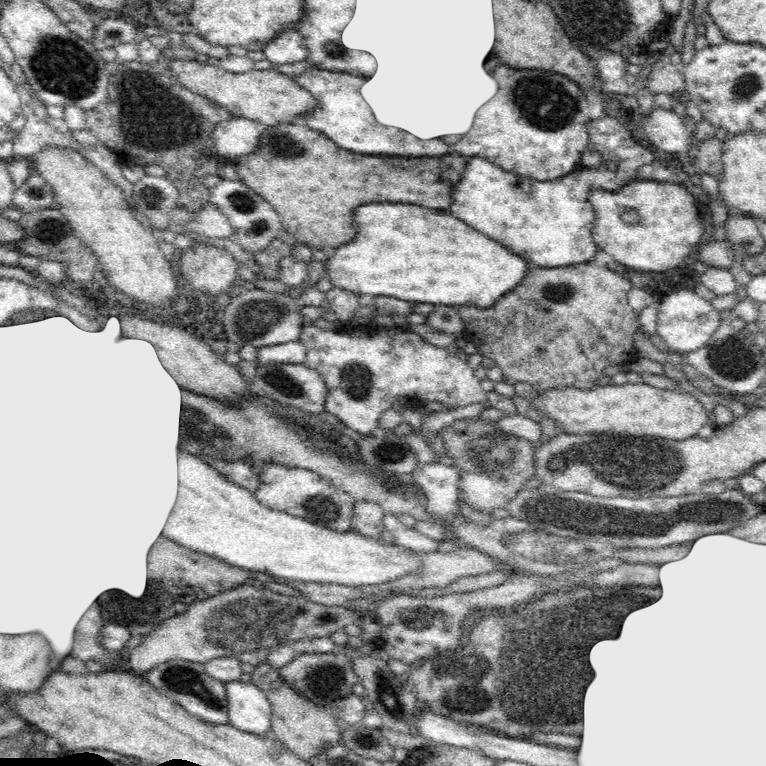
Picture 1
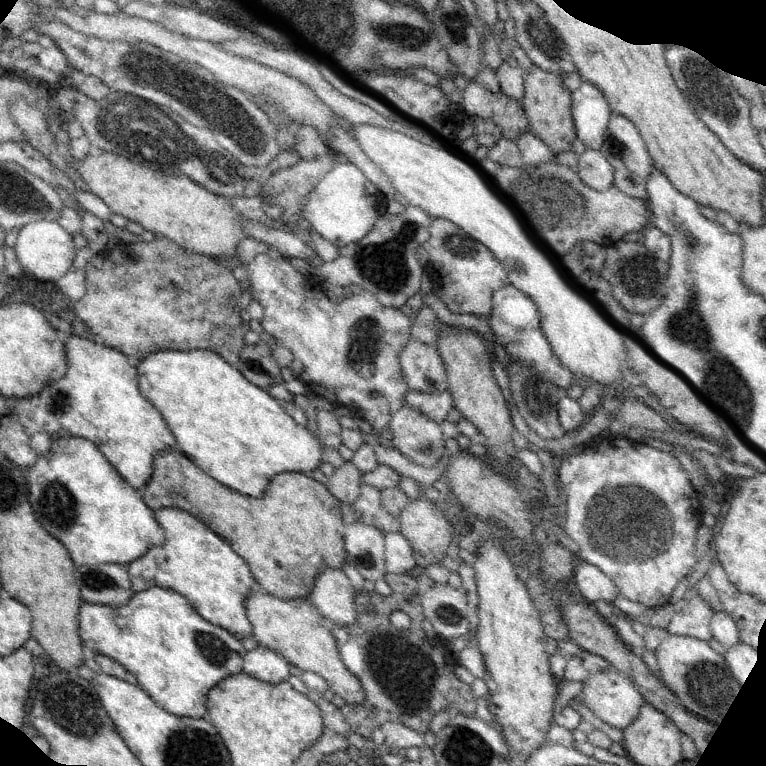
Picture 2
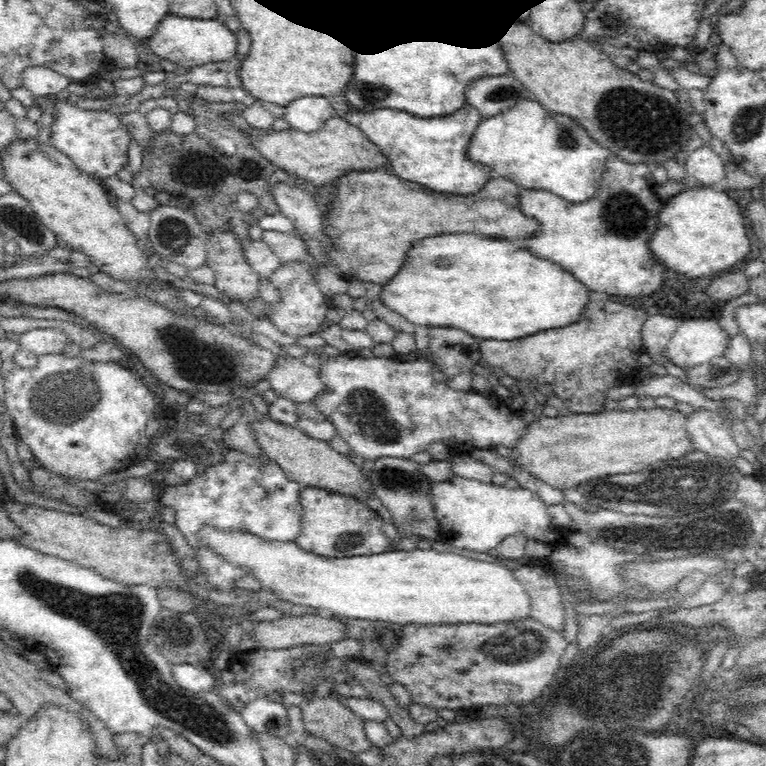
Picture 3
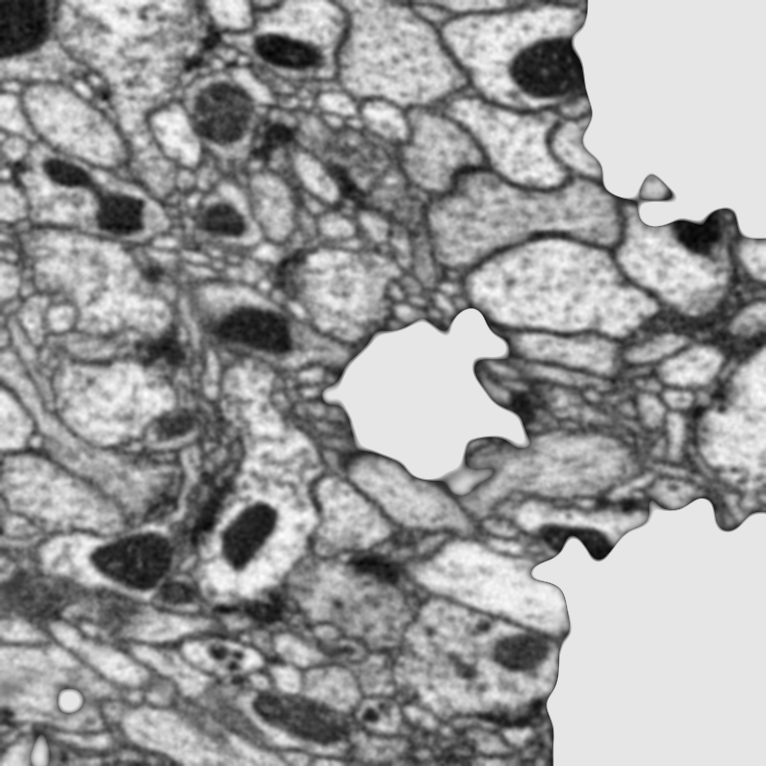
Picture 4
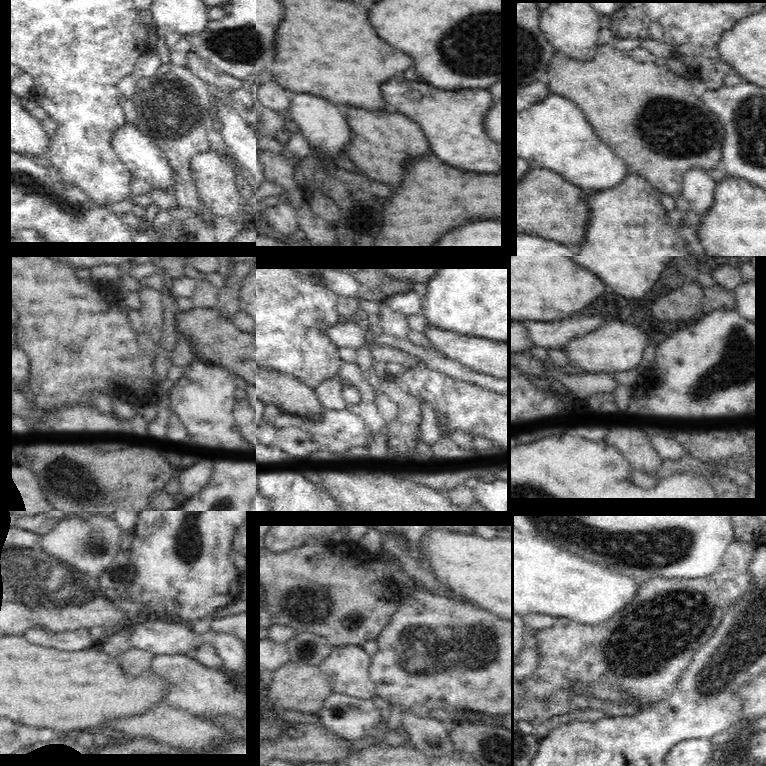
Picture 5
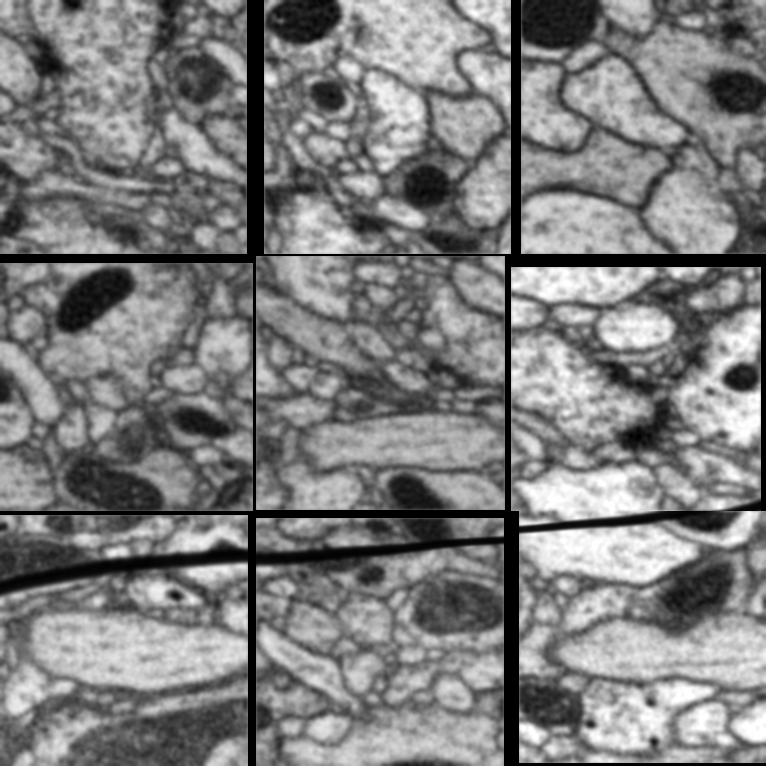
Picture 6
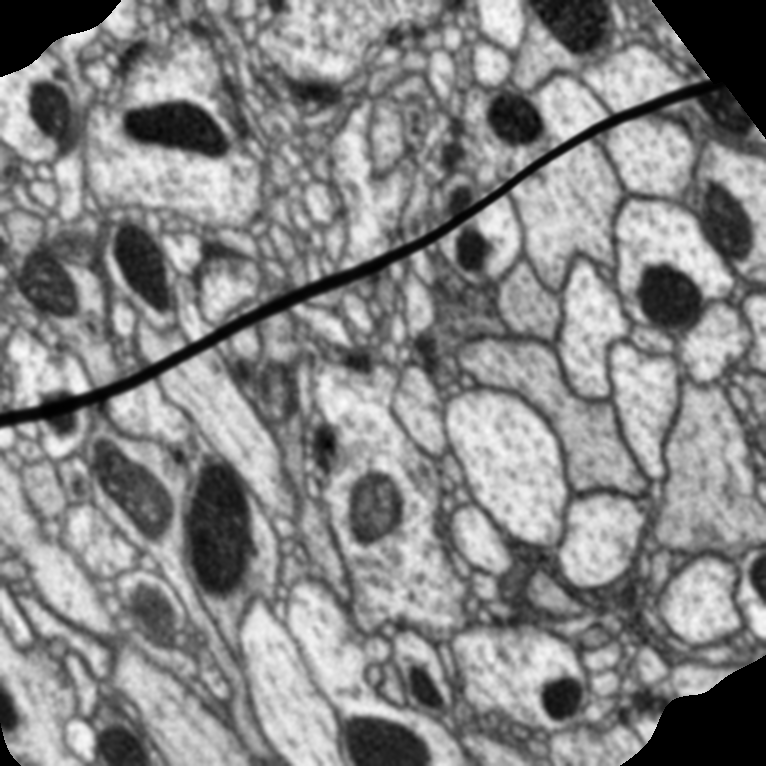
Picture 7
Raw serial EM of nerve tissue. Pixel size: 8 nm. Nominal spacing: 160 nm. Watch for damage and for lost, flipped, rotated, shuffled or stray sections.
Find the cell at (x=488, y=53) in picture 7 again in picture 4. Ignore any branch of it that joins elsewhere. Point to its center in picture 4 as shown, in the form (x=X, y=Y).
(x=228, y=4)

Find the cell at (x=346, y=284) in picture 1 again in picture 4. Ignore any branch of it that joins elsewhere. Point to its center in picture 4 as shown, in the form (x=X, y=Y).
(x=554, y=284)

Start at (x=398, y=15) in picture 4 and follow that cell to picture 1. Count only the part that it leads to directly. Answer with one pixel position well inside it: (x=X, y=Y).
(x=240, y=1)

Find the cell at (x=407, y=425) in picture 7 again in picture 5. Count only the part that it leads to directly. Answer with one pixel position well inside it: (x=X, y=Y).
(x=485, y=356)

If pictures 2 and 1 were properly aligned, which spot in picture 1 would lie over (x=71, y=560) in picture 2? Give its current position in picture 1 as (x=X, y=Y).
(x=509, y=70)

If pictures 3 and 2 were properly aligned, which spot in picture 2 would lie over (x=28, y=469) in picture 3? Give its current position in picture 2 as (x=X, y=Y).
(x=701, y=481)

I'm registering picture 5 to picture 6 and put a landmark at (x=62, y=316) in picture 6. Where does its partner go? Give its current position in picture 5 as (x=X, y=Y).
(x=36, y=369)

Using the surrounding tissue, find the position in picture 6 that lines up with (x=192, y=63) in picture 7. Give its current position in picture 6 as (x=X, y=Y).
(x=48, y=242)

